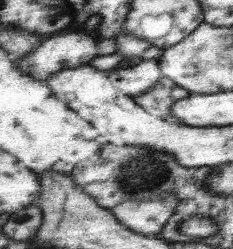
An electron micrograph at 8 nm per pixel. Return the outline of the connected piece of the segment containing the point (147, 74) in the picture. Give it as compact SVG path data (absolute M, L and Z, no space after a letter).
M142 60L136 66L121 66L111 71L111 79L118 89L136 98L148 92L164 77L160 60Z

